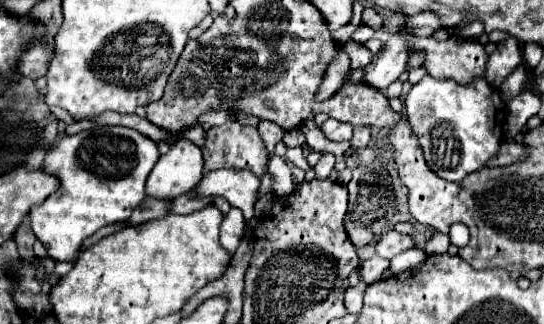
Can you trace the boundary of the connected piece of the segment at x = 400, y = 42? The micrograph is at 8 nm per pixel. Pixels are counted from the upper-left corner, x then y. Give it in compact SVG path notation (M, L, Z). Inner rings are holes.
M401 28L389 34L389 40L381 46L381 50L373 56L373 60L365 66L365 82L373 88L385 92L391 82L395 82L405 70L411 52L407 52L407 40L411 34Z

